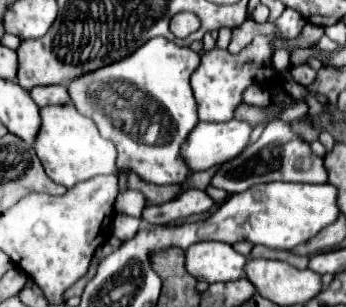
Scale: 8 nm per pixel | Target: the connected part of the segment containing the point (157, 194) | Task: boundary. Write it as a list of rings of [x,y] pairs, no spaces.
[[[130,174],[130,188],[136,188],[136,190],[144,192],[144,196],[150,204],[164,204],[164,202],[172,200],[174,194],[178,192],[178,190],[168,190],[166,186],[148,184],[148,182],[140,180],[140,176],[136,176],[136,174]]]

